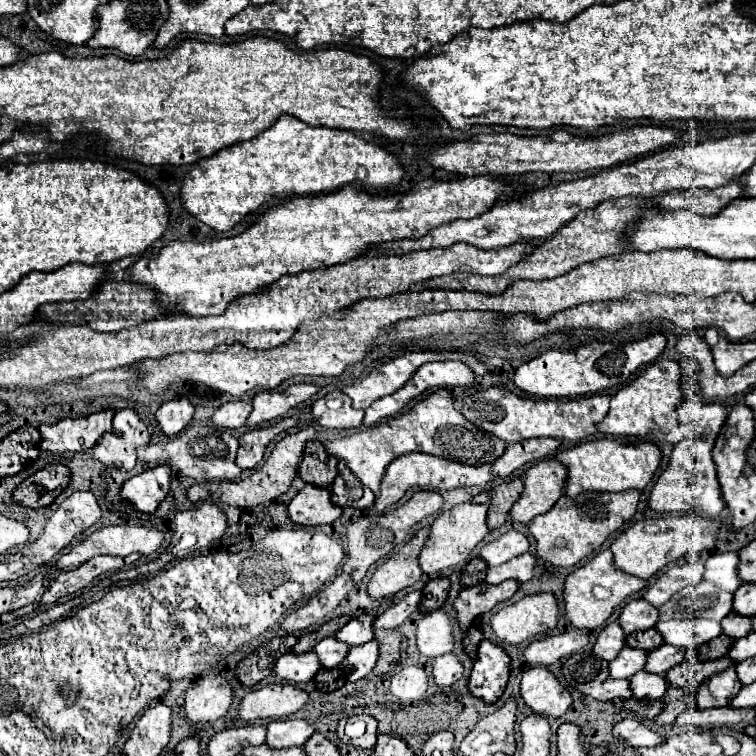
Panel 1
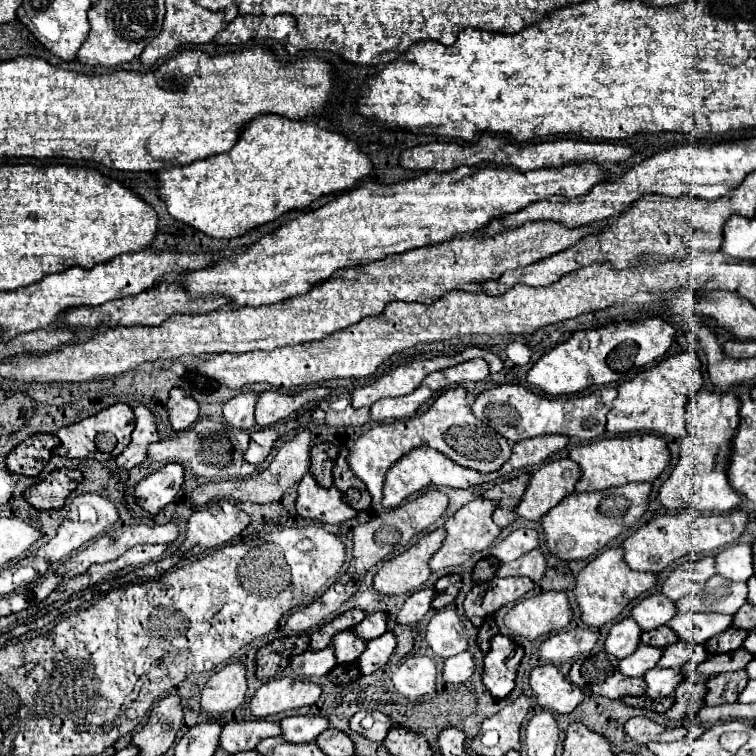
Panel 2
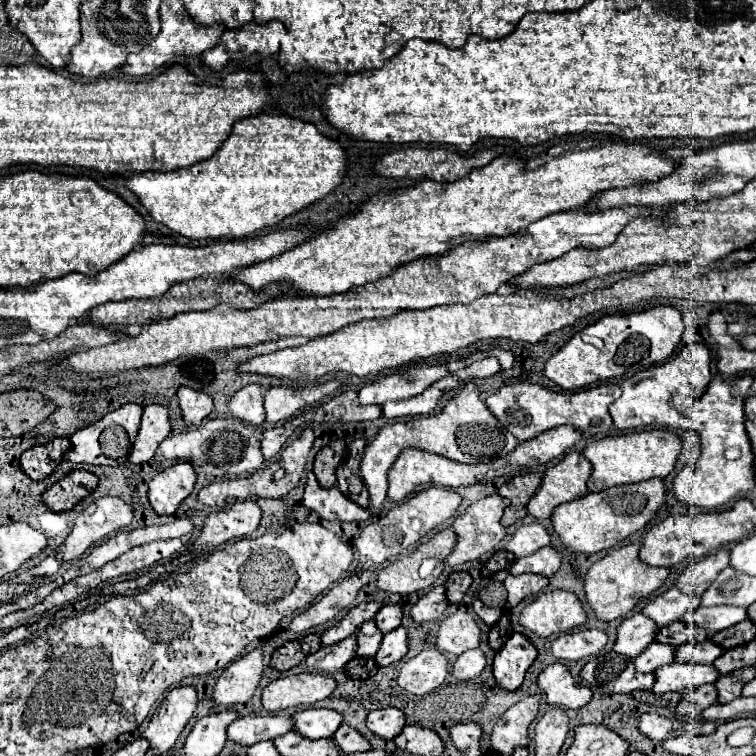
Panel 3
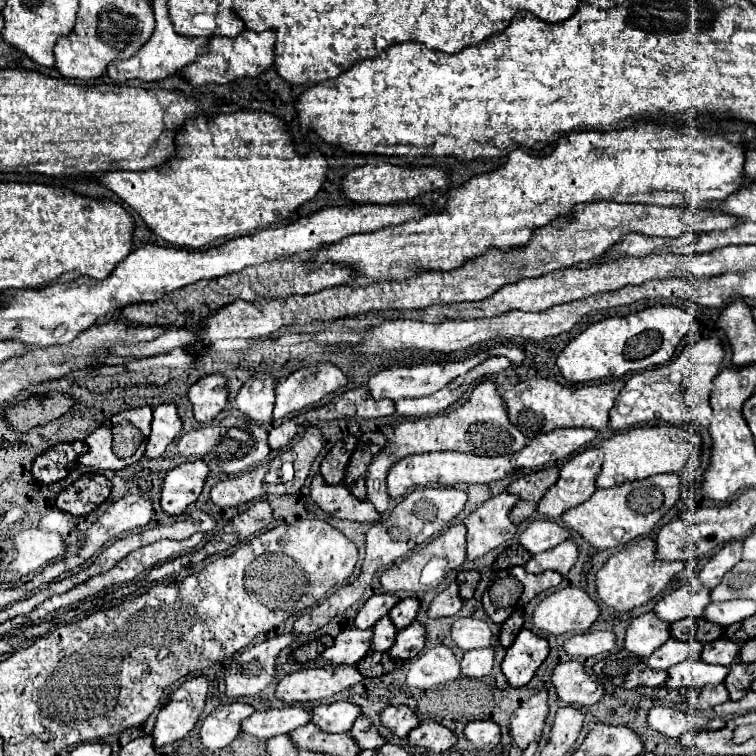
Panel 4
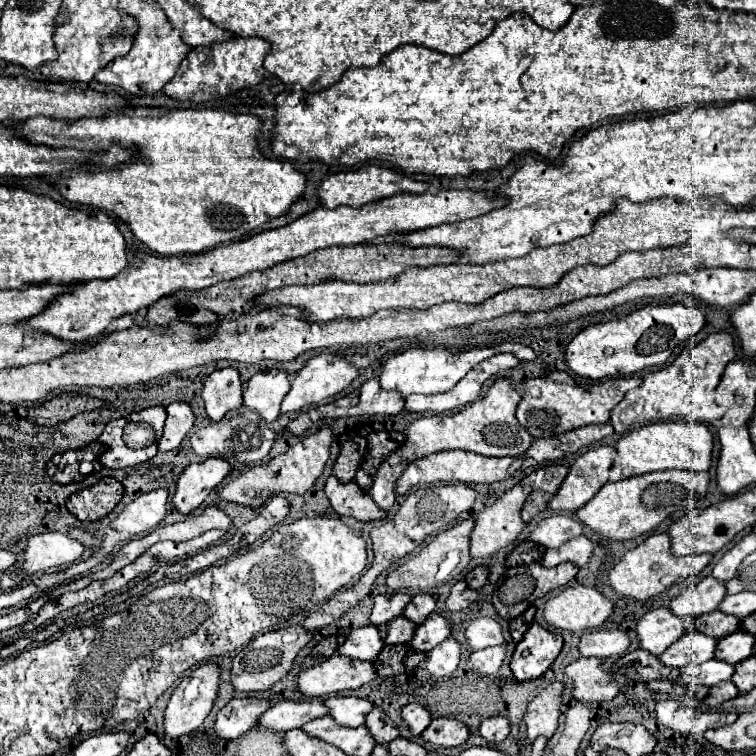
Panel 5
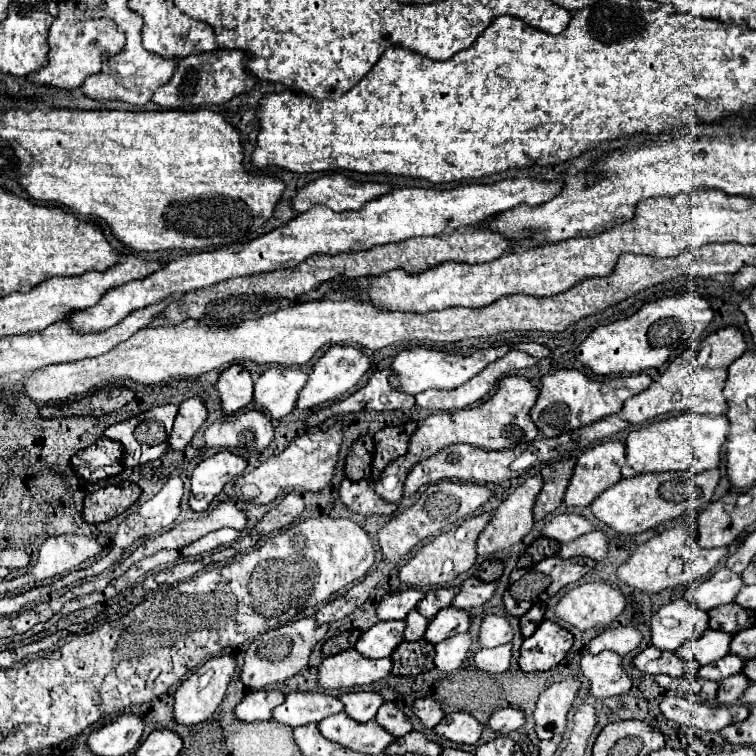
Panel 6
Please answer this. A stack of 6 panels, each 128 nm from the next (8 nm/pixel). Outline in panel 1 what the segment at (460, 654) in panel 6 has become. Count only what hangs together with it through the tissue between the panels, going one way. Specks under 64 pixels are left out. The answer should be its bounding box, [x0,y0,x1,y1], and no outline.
[392,666,428,700]

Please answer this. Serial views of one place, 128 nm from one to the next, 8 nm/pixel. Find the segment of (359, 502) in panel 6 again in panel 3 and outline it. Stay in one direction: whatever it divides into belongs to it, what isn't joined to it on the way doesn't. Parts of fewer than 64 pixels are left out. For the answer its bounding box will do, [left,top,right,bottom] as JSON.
[304,472,370,520]

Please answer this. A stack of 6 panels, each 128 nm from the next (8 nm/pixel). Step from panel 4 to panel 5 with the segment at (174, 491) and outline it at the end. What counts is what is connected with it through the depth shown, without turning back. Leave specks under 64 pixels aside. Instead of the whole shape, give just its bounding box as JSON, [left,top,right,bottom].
[172,458,230,514]

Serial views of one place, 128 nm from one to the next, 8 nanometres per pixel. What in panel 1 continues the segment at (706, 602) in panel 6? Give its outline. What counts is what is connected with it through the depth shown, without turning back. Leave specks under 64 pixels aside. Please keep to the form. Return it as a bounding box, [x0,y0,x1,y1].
[620,598,658,634]

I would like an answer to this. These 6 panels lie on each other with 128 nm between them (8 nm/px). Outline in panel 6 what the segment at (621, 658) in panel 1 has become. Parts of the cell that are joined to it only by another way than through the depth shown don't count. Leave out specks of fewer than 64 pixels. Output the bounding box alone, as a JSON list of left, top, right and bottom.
[676,630,732,666]

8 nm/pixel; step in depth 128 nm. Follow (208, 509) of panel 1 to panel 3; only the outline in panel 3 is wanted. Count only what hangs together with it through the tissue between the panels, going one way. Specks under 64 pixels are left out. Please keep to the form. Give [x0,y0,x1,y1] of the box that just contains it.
[194,502,262,552]

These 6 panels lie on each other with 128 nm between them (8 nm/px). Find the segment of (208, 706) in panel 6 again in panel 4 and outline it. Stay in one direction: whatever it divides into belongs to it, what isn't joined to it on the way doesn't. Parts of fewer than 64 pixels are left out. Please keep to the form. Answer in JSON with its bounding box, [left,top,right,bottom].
[152,676,208,746]

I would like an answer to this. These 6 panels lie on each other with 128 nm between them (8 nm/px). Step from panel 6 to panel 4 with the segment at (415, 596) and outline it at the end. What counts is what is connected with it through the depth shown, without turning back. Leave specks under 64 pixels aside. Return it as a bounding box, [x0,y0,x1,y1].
[356,594,400,630]

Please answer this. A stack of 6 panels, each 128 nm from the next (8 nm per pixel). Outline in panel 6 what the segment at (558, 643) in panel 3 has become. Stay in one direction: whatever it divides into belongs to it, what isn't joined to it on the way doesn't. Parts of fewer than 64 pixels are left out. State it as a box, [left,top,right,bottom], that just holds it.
[588,626,642,656]

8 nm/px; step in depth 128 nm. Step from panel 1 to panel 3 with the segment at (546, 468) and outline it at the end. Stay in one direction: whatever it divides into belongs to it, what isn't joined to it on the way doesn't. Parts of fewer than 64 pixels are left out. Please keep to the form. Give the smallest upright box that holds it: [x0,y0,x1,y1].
[528,450,592,520]

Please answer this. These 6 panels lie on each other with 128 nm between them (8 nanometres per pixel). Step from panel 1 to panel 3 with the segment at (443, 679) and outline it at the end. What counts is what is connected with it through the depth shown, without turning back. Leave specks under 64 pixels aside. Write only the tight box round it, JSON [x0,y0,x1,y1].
[452,648,486,680]

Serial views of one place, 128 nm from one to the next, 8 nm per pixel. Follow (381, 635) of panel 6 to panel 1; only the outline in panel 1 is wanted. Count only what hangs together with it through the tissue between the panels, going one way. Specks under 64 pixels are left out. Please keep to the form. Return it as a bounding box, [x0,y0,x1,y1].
[274,652,320,684]

